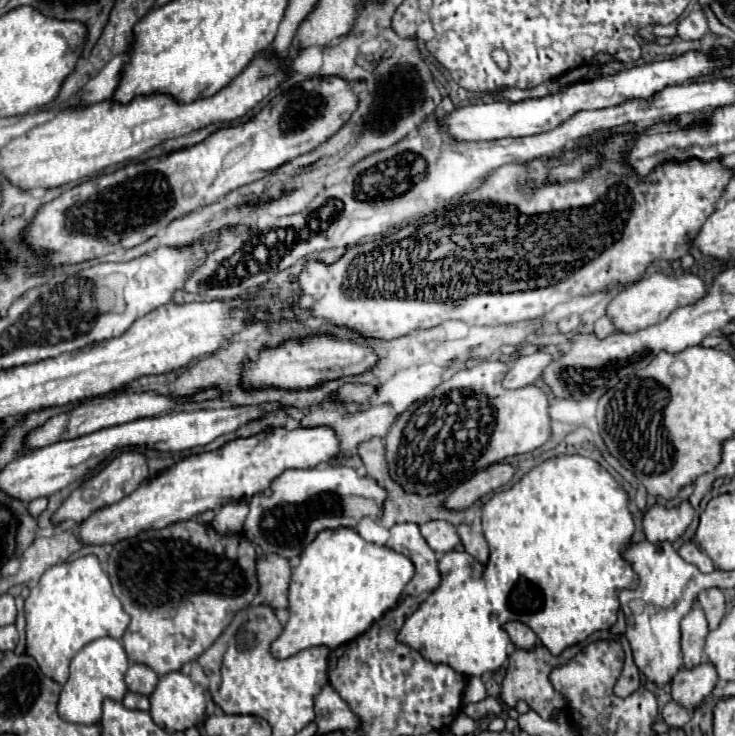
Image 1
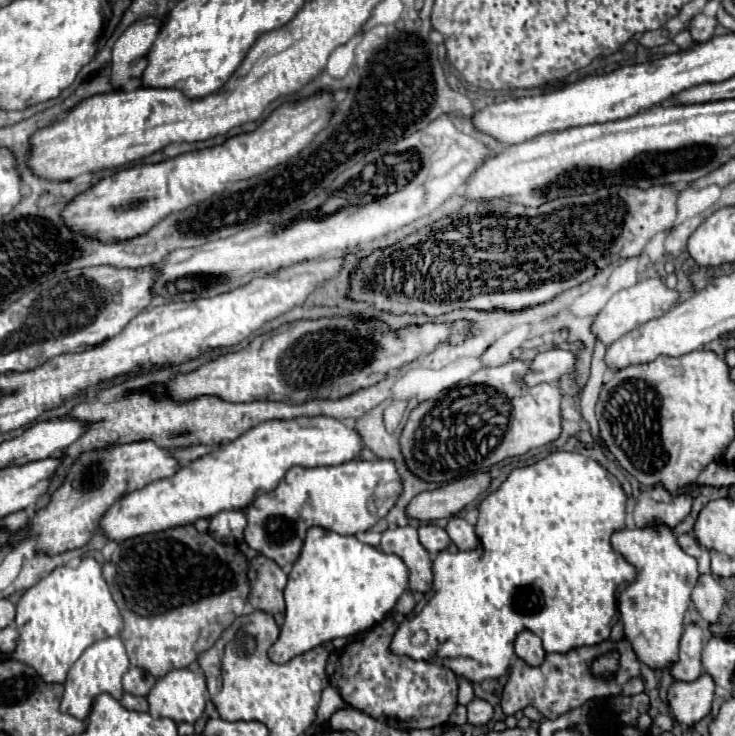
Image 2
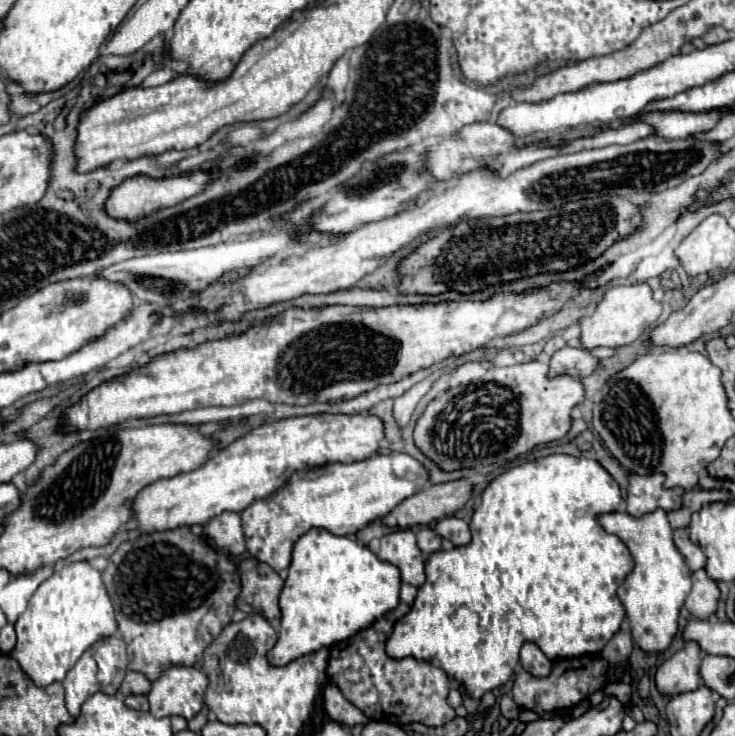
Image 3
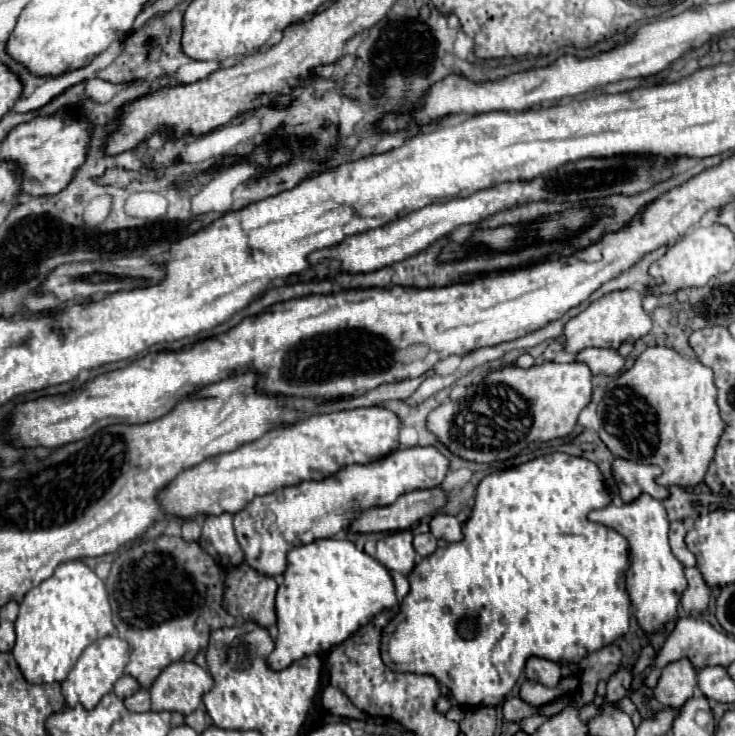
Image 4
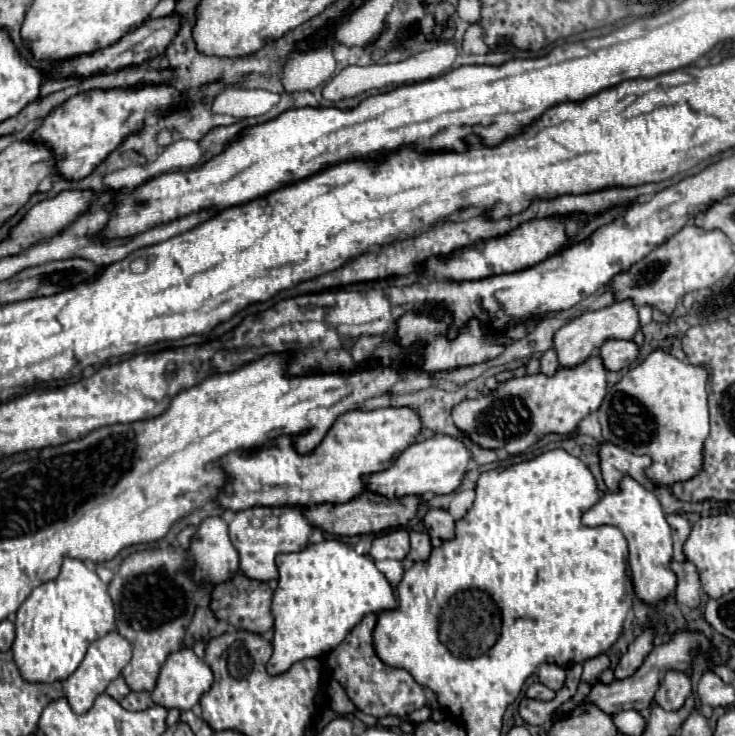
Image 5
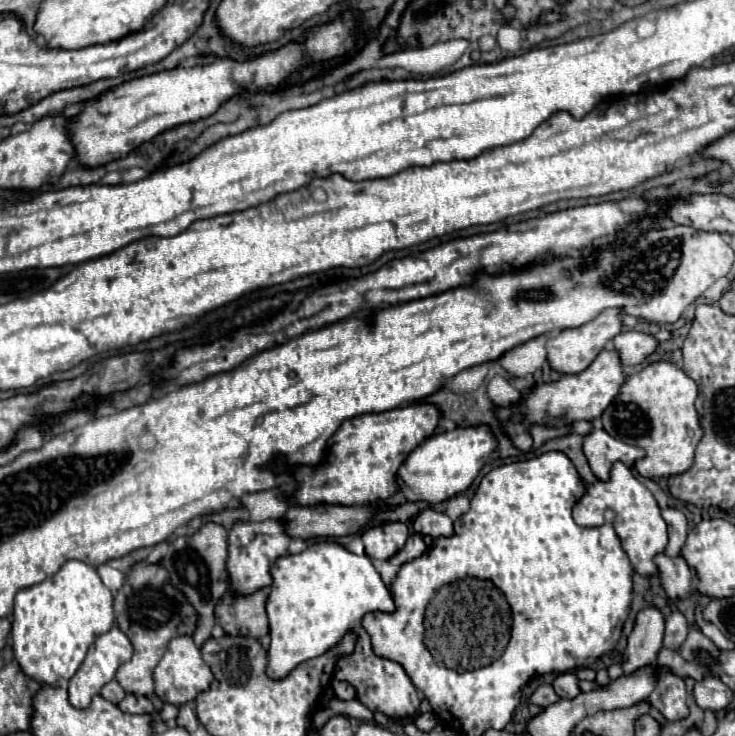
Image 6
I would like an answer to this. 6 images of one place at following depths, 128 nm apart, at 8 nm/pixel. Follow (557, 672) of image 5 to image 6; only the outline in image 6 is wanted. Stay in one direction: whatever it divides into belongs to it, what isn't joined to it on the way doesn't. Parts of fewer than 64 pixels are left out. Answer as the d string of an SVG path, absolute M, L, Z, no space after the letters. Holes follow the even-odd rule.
M560 674L556 680L554 680L554 690L560 698L576 698L582 690L578 686L578 678L574 674Z

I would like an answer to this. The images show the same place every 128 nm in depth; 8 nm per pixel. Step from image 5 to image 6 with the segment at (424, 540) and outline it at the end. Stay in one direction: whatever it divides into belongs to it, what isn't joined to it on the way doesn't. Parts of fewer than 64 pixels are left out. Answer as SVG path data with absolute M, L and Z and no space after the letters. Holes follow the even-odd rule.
M412 534L412 536L406 540L404 548L402 548L400 552L396 552L396 556L390 558L390 562L400 566L400 564L404 564L404 562L410 562L410 560L422 556L424 552L426 552L426 544L424 544L422 536L420 536L420 534Z

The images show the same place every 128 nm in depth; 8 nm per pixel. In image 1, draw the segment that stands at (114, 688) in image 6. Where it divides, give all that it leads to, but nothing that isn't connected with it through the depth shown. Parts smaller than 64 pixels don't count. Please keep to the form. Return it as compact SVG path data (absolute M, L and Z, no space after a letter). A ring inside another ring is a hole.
M132 664L126 672L126 686L130 692L148 696L156 688L156 682L158 682L158 676L144 664Z

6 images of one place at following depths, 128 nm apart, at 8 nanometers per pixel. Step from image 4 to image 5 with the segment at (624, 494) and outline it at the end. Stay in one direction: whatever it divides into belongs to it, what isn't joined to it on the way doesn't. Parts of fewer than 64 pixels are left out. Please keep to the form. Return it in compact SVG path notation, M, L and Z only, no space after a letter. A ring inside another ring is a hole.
M608 442L600 444L598 456L600 456L602 478L608 486L608 490L618 490L618 482L624 474L632 476L642 486L652 490L652 482L644 476L644 468L650 464L648 456L636 456L636 454L628 452L626 448L620 448L620 446L608 444Z

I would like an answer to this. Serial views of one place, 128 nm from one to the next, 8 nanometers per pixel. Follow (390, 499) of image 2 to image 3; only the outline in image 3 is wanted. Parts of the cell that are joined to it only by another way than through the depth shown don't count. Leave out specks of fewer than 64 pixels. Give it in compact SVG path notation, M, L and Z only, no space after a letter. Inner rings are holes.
M392 452L388 456L376 454L376 456L370 456L366 460L352 462L352 464L326 464L326 466L320 466L314 470L294 472L290 476L290 480L280 490L276 490L276 494L262 498L262 500L254 500L240 514L246 548L256 560L260 560L260 562L272 566L276 572L280 572L290 566L290 554L292 554L294 542L310 528L324 528L336 536L356 534L366 524L388 514L404 498L420 492L424 486L428 486L428 480L430 480L430 474L424 468L424 464L420 464L420 460L416 460L404 452Z

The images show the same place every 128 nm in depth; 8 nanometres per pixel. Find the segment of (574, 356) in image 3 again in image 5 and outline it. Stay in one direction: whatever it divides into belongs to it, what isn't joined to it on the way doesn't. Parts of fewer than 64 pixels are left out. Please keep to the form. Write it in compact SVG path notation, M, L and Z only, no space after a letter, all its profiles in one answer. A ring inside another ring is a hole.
M608 340L600 348L600 356L608 370L626 370L630 368L640 354L640 346L634 340Z

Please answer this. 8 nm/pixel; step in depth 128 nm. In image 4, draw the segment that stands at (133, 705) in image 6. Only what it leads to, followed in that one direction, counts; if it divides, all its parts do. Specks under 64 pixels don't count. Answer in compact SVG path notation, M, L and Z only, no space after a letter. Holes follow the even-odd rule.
M146 688L134 692L132 696L128 696L124 700L124 706L130 710L130 712L148 712L150 711L150 694Z

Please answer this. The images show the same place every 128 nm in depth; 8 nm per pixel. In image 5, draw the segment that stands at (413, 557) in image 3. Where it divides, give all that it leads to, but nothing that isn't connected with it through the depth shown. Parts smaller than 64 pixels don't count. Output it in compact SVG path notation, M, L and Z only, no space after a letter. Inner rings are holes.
M396 528L396 530L388 530L372 540L370 558L372 560L384 560L384 558L404 560L408 550L410 550L408 532L404 528Z

